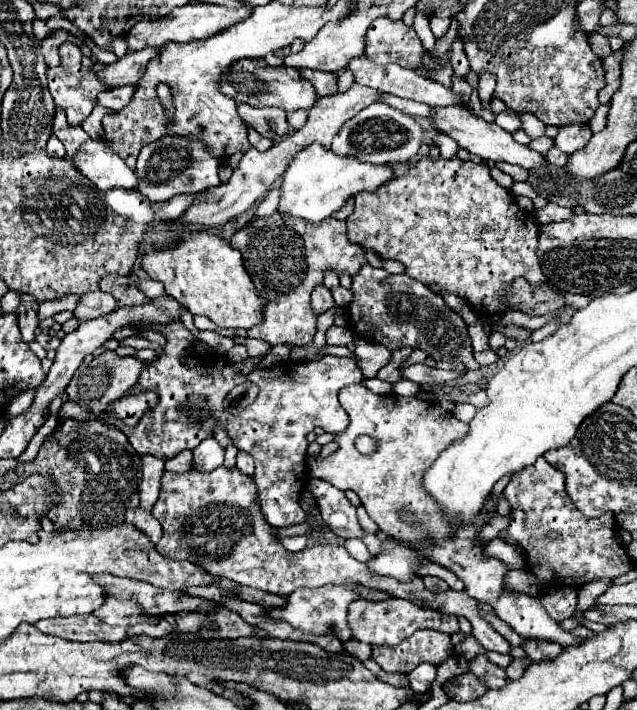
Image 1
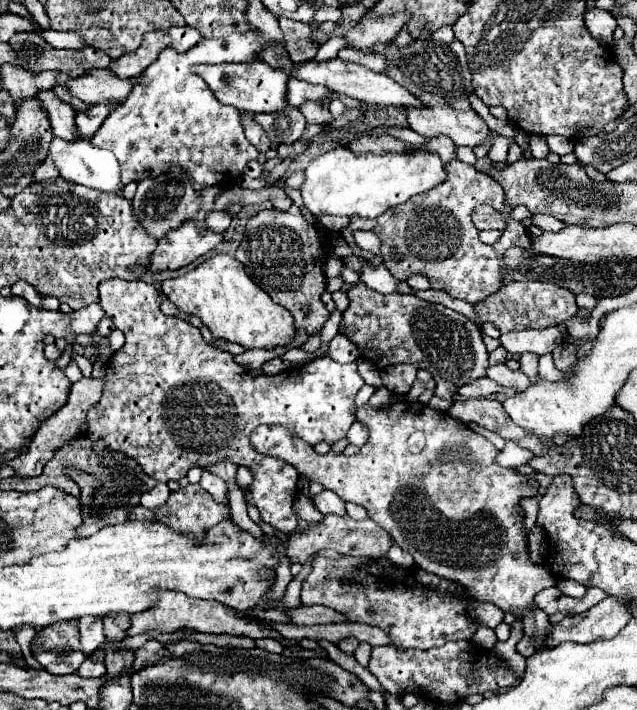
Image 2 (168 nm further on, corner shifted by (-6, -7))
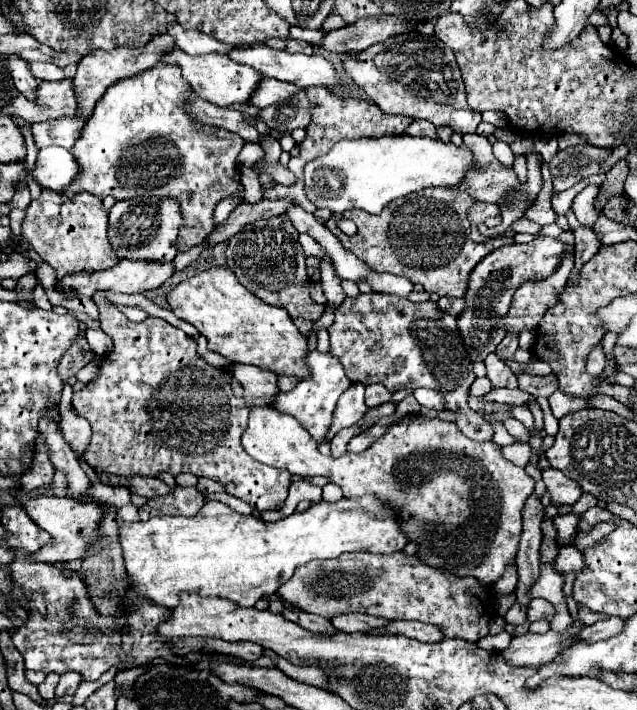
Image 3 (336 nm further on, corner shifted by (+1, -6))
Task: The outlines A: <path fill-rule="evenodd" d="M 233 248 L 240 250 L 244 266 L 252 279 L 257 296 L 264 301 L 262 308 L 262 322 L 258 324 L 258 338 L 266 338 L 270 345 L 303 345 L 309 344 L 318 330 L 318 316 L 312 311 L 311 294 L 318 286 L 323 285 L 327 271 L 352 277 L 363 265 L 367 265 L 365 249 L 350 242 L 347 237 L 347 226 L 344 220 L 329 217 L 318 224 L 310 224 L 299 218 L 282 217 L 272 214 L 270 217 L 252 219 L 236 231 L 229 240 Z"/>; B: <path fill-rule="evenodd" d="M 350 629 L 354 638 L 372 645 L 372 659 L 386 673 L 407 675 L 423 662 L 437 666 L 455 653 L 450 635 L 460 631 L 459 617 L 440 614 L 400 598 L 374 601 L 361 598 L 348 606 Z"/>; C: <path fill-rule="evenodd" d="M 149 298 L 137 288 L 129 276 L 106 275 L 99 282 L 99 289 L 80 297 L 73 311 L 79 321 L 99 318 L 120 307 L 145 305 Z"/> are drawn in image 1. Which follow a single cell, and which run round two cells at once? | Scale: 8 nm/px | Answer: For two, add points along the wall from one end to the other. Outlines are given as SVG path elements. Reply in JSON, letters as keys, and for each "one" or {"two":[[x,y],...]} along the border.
{"A":"one","B":{"two":[[449,635],[434,628],[418,628],[395,645],[372,645]]},"C":{"two":[[98,289],[109,293],[115,299],[117,307]]}}

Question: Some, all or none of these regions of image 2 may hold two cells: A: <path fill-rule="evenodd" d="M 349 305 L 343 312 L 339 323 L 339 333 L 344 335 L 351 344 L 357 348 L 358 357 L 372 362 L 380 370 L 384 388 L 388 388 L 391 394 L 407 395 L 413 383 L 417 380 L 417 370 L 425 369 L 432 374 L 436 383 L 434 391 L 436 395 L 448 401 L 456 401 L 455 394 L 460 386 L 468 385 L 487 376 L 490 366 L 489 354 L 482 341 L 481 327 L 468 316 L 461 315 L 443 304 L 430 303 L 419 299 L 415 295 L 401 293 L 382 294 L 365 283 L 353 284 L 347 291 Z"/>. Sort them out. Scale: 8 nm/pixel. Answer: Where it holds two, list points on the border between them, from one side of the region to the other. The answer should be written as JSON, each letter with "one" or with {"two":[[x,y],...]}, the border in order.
{"A":{"two":[[417,369],[413,364],[398,363],[380,370]]}}

